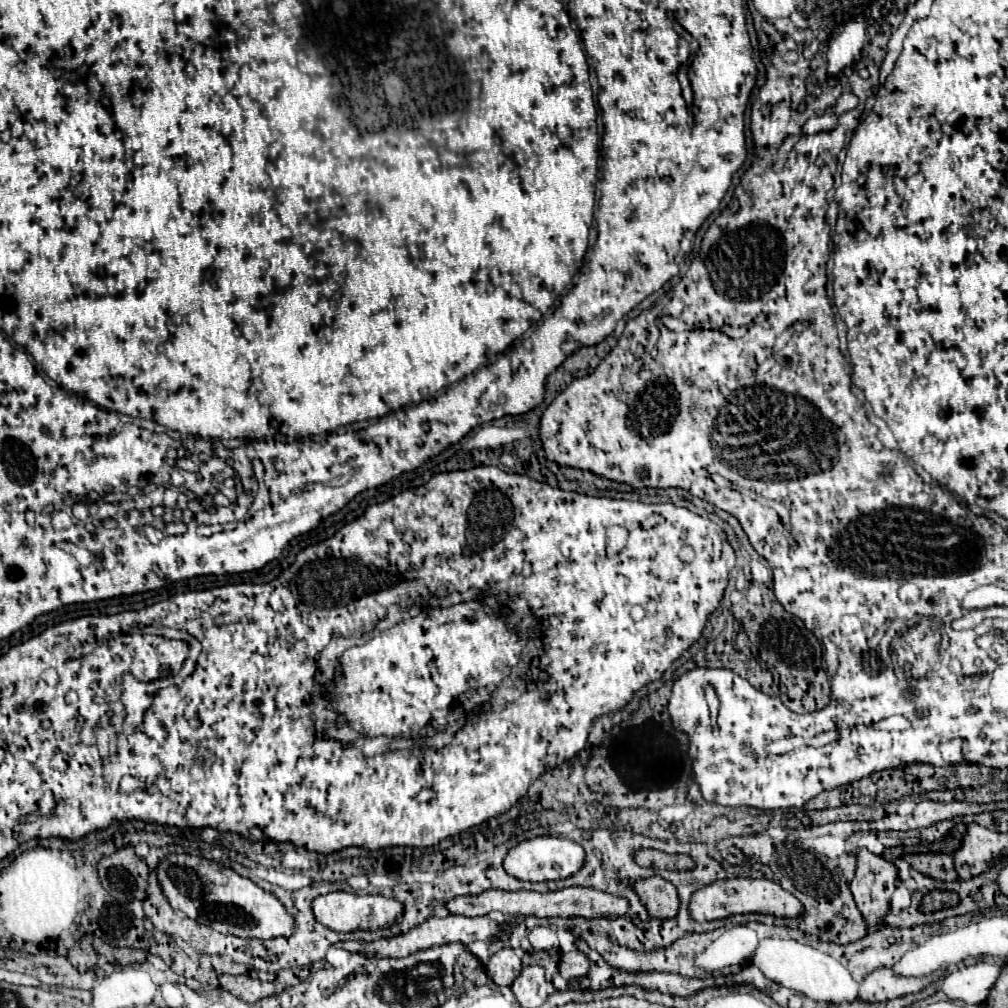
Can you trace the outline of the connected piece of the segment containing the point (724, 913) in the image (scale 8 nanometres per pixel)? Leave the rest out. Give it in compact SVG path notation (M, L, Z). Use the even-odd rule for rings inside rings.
M733 878L719 880L717 884L709 884L693 894L689 904L689 914L697 922L721 920L733 914L771 914L777 918L799 918L803 914L803 904L789 892L785 892L777 882L771 880L749 880L749 878Z

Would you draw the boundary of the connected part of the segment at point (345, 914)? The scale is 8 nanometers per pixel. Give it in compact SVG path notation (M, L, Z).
M333 892L327 896L317 896L313 900L313 912L315 918L335 930L335 932L355 932L355 930L383 930L397 922L397 918L403 914L403 904L395 898L385 896L357 896L351 892Z

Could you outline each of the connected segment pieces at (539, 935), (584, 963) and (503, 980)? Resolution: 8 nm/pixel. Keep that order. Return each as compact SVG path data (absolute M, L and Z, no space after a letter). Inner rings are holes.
M551 926L533 928L531 934L529 934L529 942L531 942L531 946L535 950L543 950L543 952L559 948L559 940L557 940L557 934L555 934L555 928L551 928Z
M575 950L575 952L561 954L561 976L565 980L587 976L587 972L589 972L589 960L583 952Z
M501 948L499 952L495 952L489 958L487 970L489 970L489 976L495 984L511 986L513 980L521 974L523 964L521 964L519 954L513 948Z

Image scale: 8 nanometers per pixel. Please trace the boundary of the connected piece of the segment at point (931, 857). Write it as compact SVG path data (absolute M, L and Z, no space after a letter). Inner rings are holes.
M909 854L905 860L921 874L931 876L941 882L953 882L957 880L957 872L953 868L953 856L949 854Z

